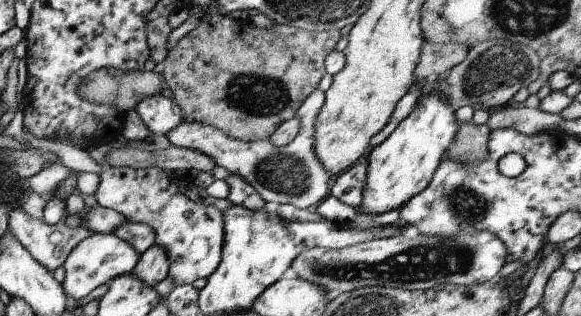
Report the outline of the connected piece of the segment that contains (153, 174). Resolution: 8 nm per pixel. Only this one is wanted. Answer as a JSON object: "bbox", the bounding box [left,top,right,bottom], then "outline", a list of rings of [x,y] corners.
{"bbox":[92,167,223,286],"outline":[[[158,167],[101,168],[98,187],[92,193],[99,207],[120,213],[128,222],[148,225],[154,231],[154,244],[164,247],[168,259],[168,275],[176,286],[192,284],[196,279],[206,277],[218,267],[222,254],[223,229],[222,212],[216,207],[194,203],[178,192],[172,172]]]}

